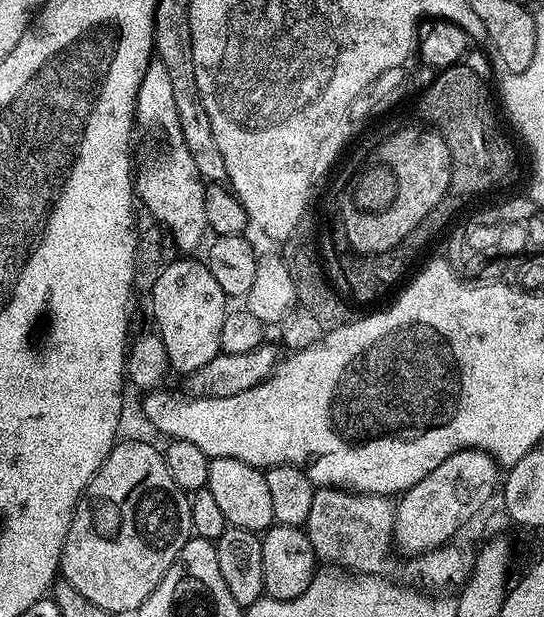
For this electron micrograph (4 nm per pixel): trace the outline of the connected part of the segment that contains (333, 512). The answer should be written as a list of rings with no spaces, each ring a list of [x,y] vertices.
[[[320,487],[313,498],[305,531],[316,557],[322,563],[324,560],[324,565],[352,574],[379,574],[393,553],[395,504],[385,496]]]

